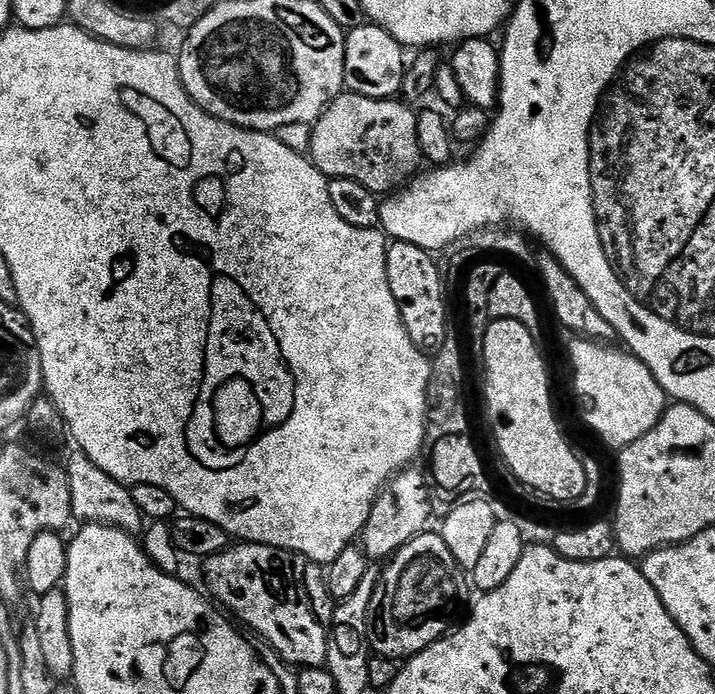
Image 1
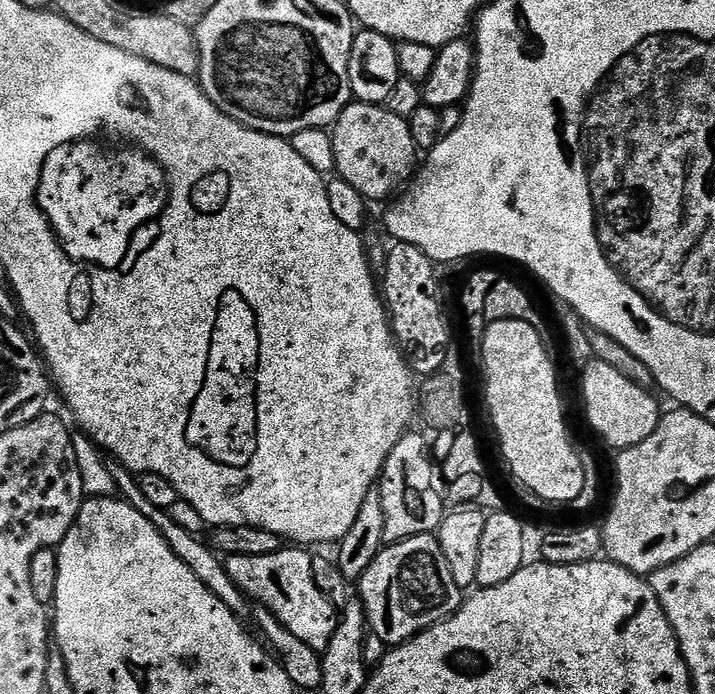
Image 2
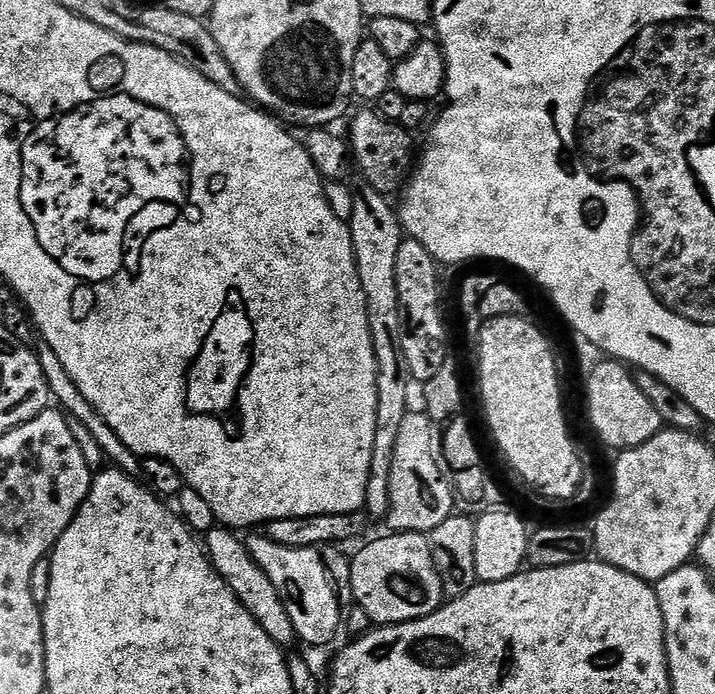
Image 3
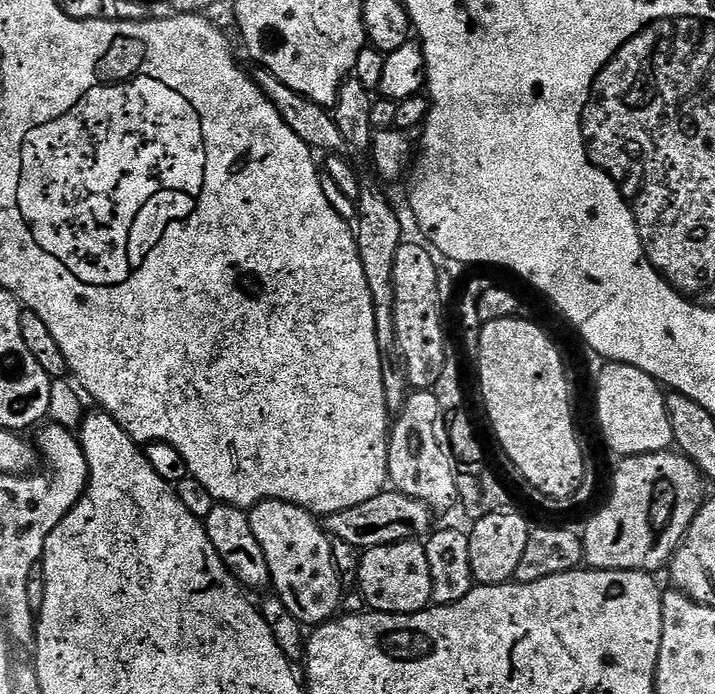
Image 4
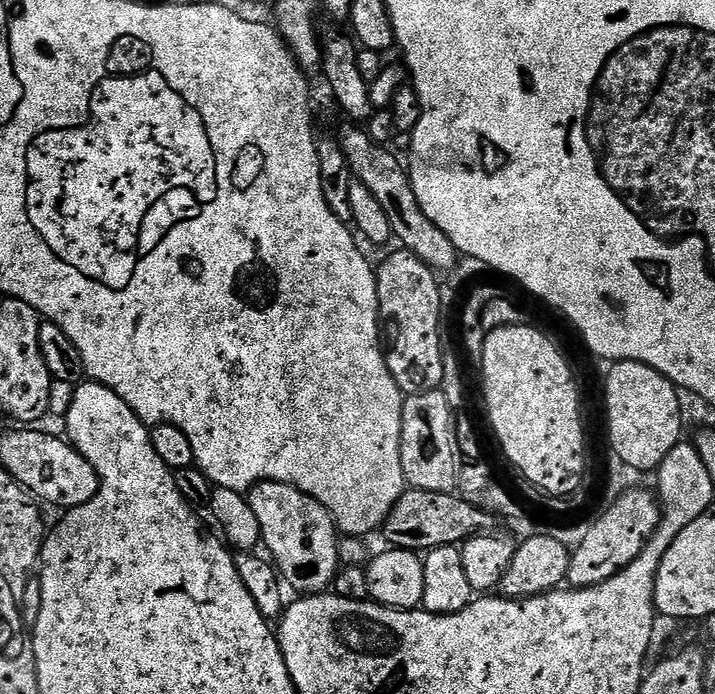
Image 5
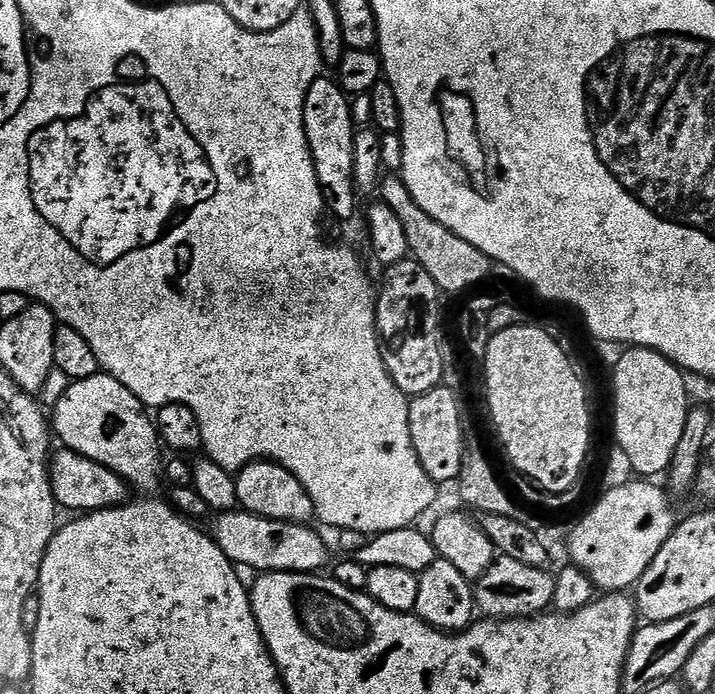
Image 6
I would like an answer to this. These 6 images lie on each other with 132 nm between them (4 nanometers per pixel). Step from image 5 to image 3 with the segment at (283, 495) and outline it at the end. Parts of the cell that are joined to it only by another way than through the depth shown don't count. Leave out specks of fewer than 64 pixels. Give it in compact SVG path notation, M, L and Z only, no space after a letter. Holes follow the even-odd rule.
M266 534L247 537L246 543L254 562L258 562L258 566L266 570L266 578L274 582L274 590L278 590L286 606L286 614L290 614L290 622L294 622L294 630L301 641L328 644L342 632L340 597L336 594L336 585L328 577L321 549L278 546L278 542Z

